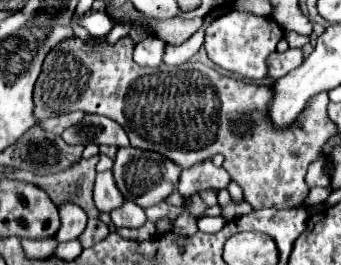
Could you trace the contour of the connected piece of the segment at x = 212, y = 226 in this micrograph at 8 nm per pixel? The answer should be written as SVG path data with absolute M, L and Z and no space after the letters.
M220 216L204 217L198 220L198 230L205 233L216 233L222 229L226 220Z

